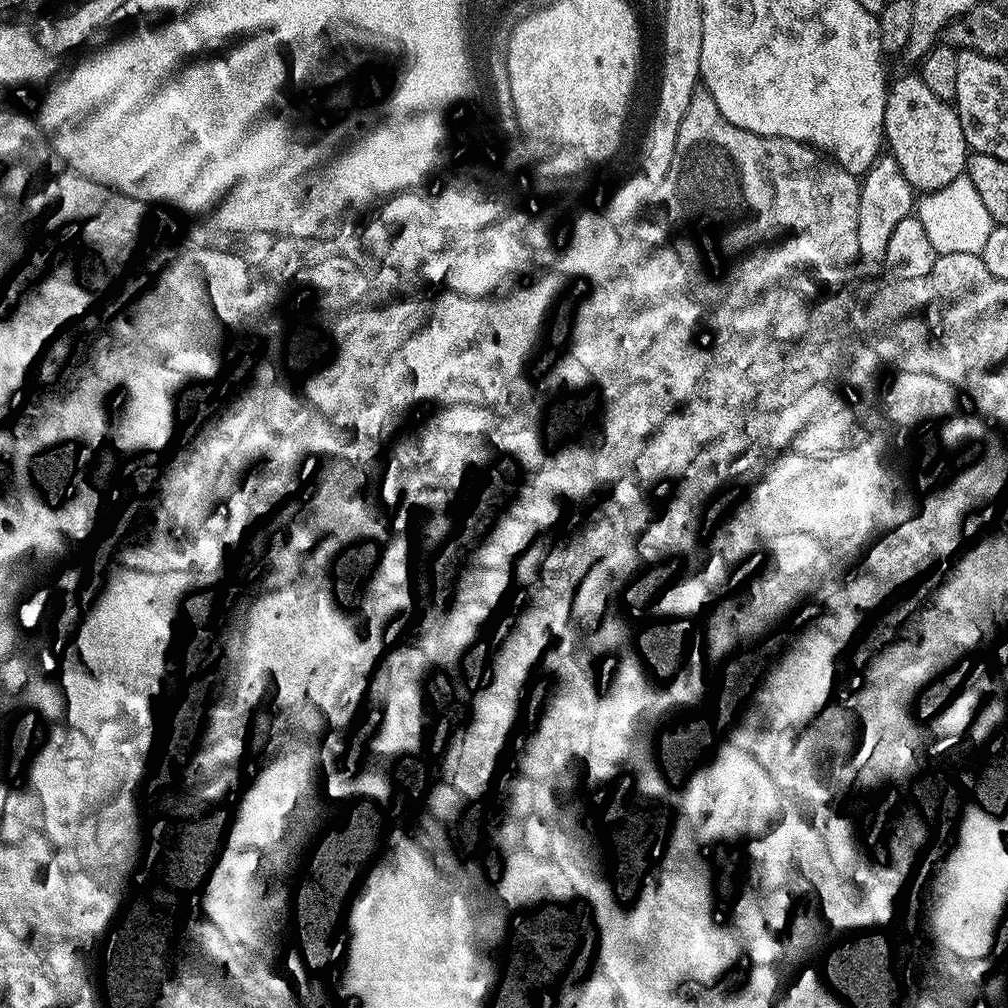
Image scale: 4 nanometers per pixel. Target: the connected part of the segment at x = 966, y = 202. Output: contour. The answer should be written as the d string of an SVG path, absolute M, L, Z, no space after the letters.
M967 175L954 178L954 182L950 182L946 186L923 193L915 201L914 214L922 222L937 253L970 252L974 254L978 250L978 246L982 246L982 234L986 234L988 227L994 223L990 210L986 210L986 206L982 206L982 198L978 198L978 190L974 190L974 182L970 182Z

